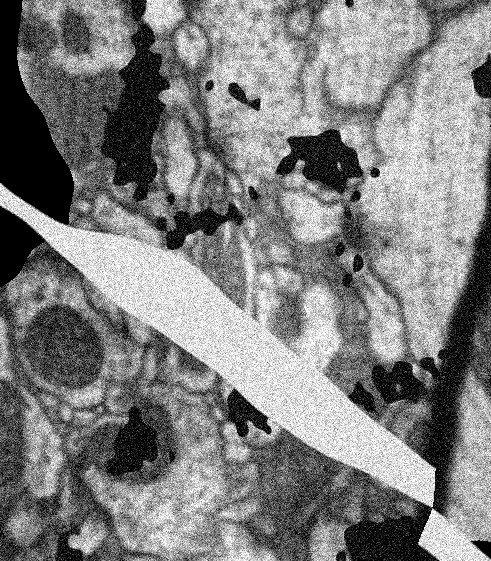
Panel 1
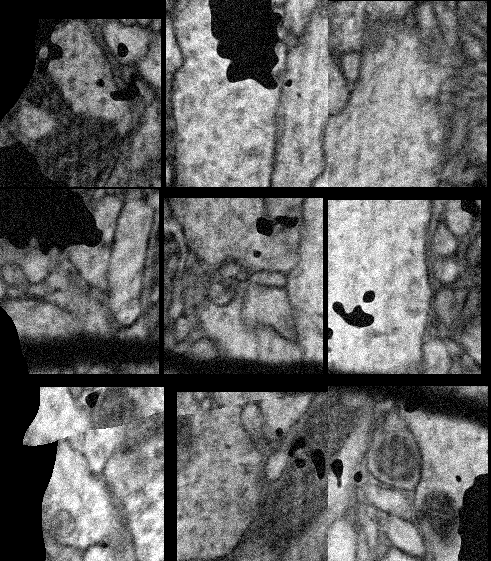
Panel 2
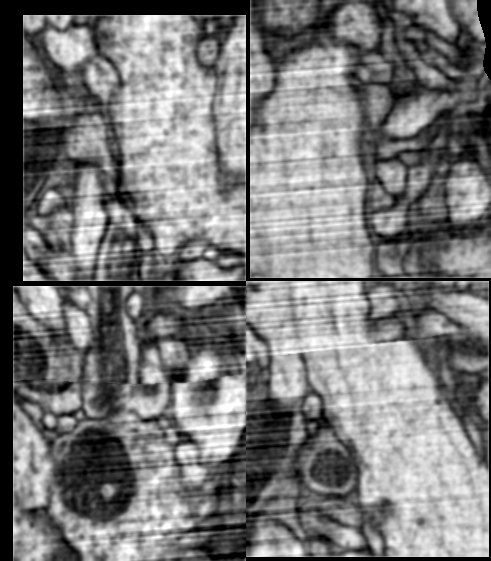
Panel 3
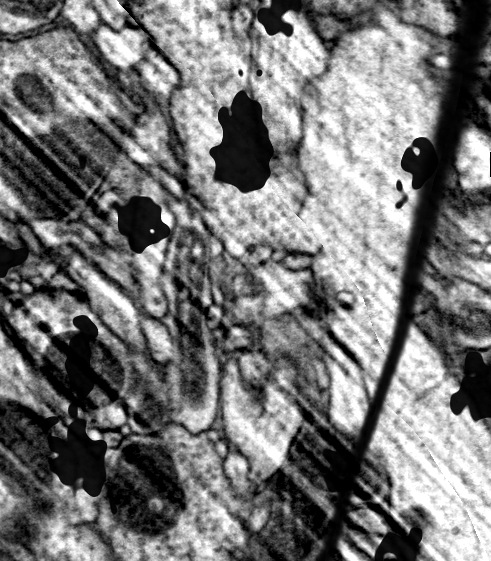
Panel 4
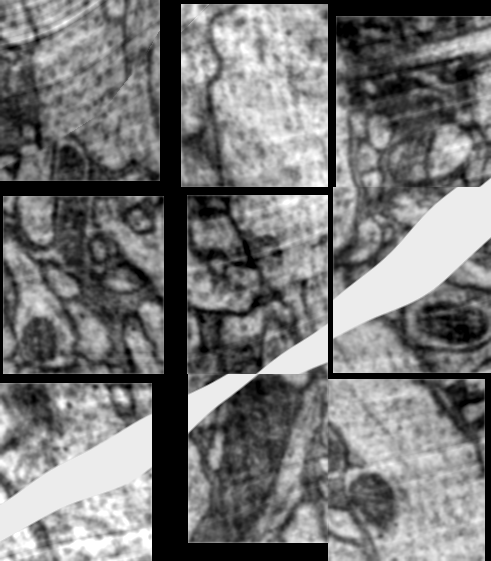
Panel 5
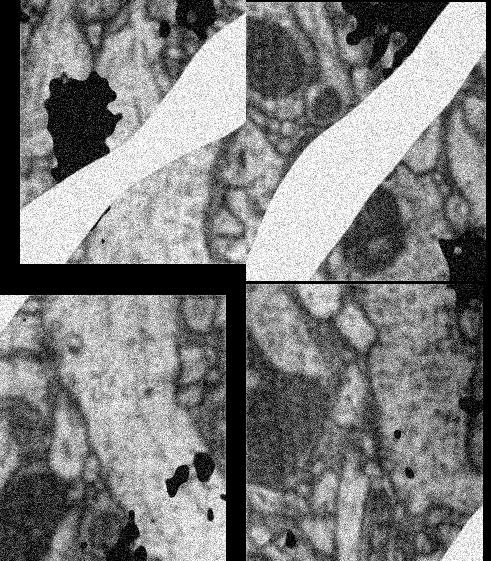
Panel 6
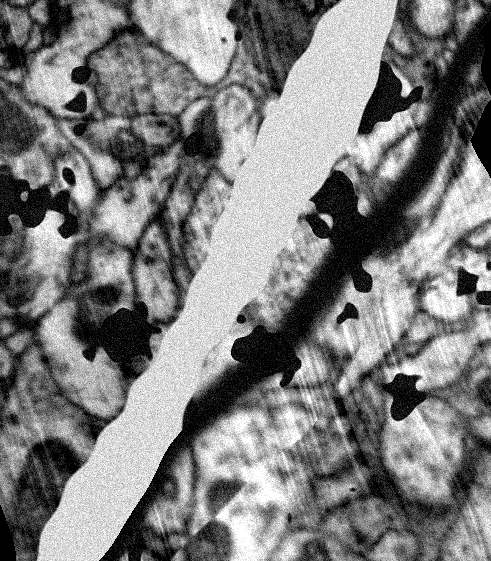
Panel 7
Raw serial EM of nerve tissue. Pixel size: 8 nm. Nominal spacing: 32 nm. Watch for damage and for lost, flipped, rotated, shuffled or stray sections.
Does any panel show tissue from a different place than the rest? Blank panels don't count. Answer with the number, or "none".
7

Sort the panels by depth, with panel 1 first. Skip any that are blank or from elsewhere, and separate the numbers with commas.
1, 3, 4, 6, 2, 5

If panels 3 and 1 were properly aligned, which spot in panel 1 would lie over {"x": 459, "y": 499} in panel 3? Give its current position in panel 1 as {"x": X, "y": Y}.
{"x": 481, "y": 463}

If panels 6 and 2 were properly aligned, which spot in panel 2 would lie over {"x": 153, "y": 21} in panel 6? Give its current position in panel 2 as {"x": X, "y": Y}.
{"x": 424, "y": 64}

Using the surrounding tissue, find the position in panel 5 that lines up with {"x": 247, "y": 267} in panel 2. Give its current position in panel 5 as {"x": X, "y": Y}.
{"x": 150, "y": 170}

